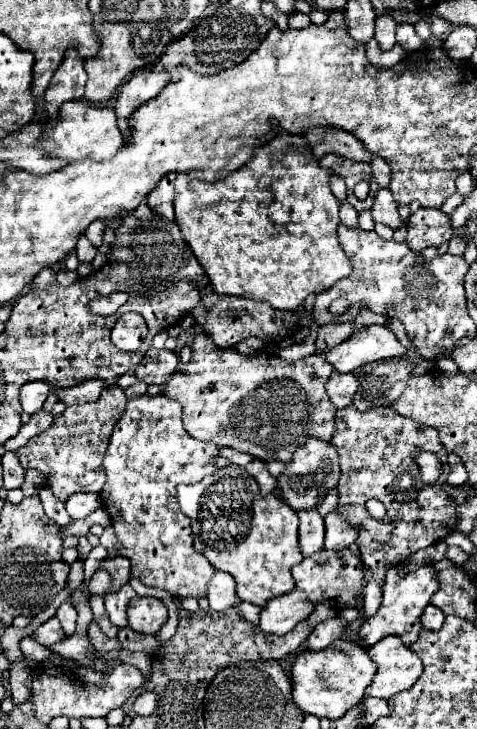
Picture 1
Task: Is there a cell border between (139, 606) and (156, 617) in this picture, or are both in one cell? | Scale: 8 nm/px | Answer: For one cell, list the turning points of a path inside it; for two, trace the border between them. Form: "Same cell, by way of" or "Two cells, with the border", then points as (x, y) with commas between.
Same cell, by way of (152, 613)

